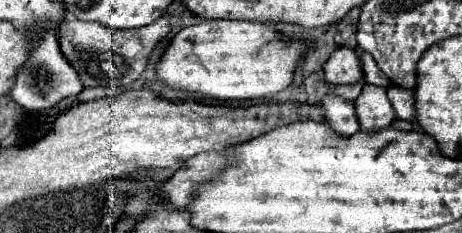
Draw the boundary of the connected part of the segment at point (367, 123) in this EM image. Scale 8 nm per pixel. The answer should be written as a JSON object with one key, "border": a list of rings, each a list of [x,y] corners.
{"border":[[[367,84],[363,88],[363,92],[359,94],[359,98],[355,100],[357,106],[357,116],[359,116],[359,124],[361,130],[381,130],[391,126],[397,116],[395,110],[391,106],[391,102],[387,100],[385,88],[381,86],[373,86]]]}

